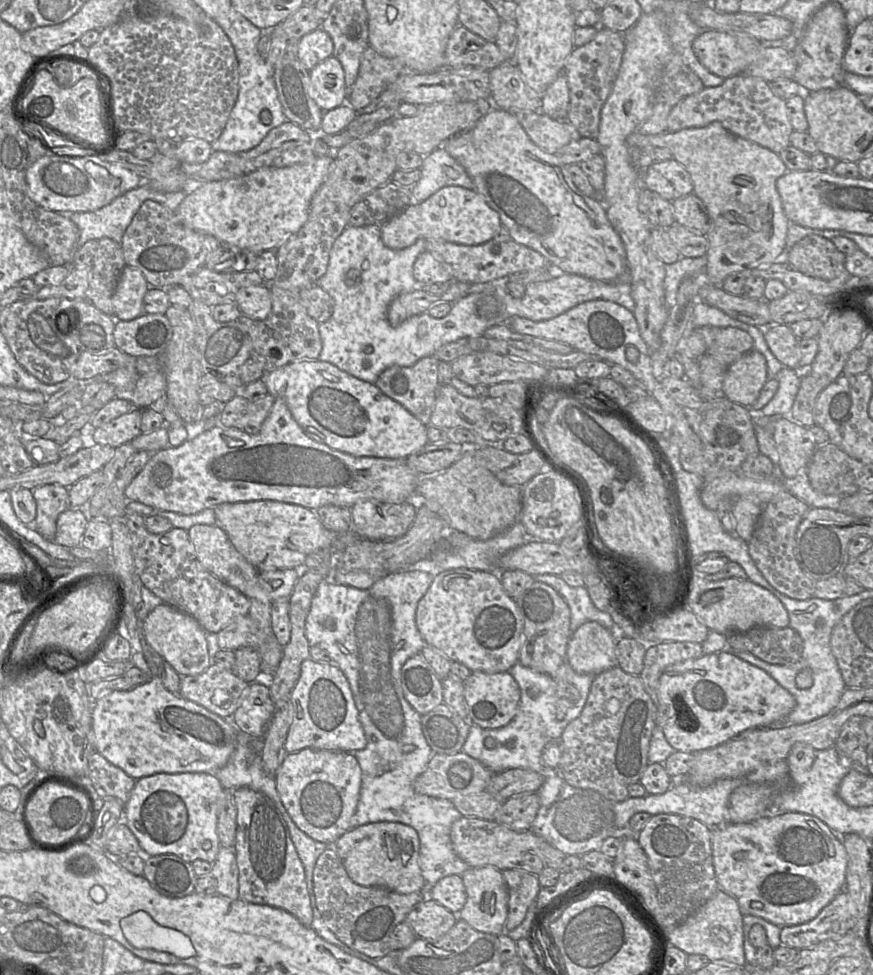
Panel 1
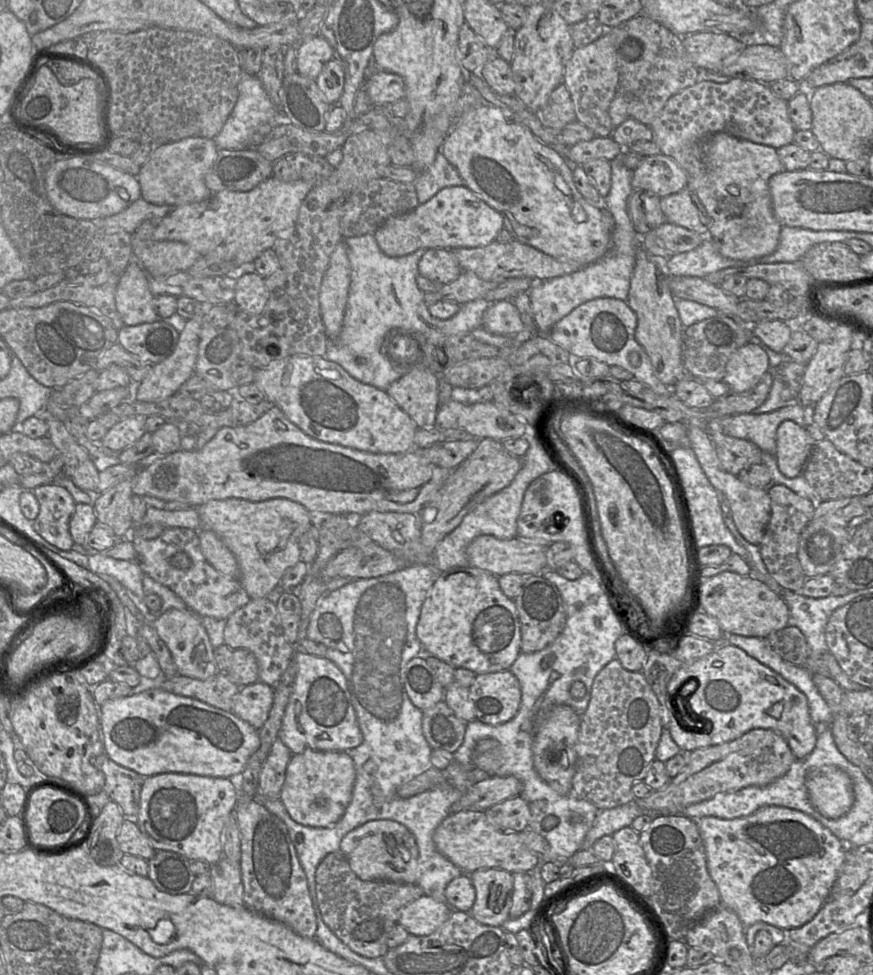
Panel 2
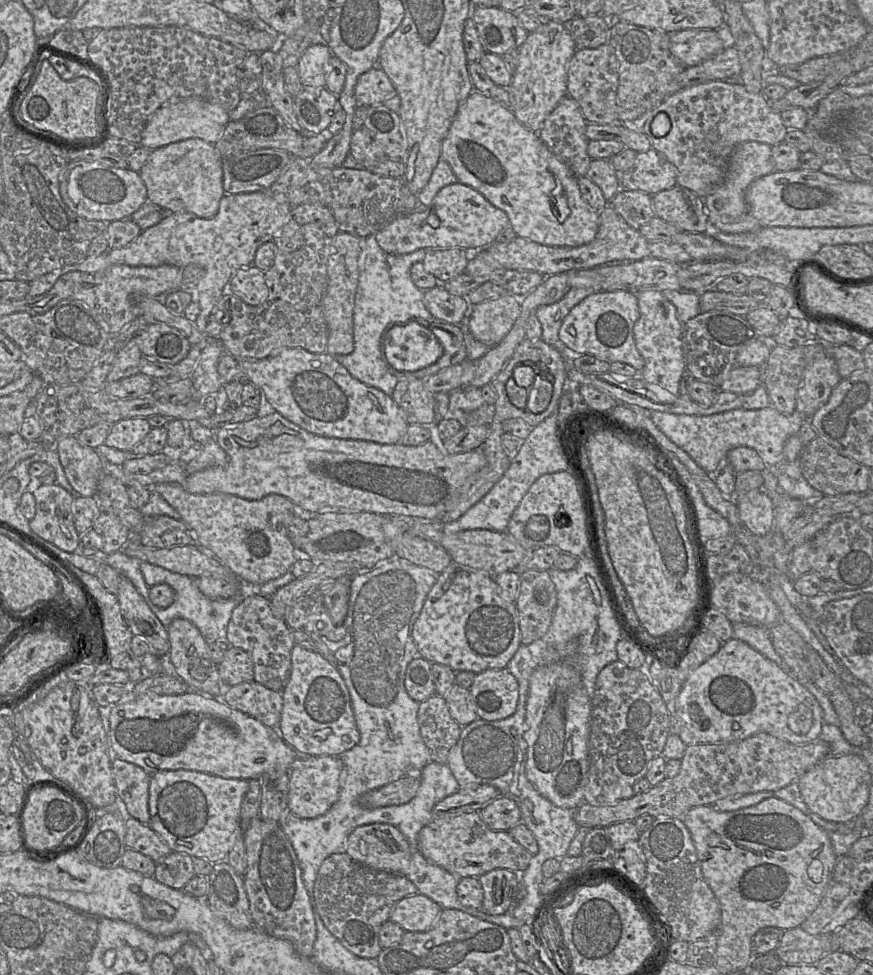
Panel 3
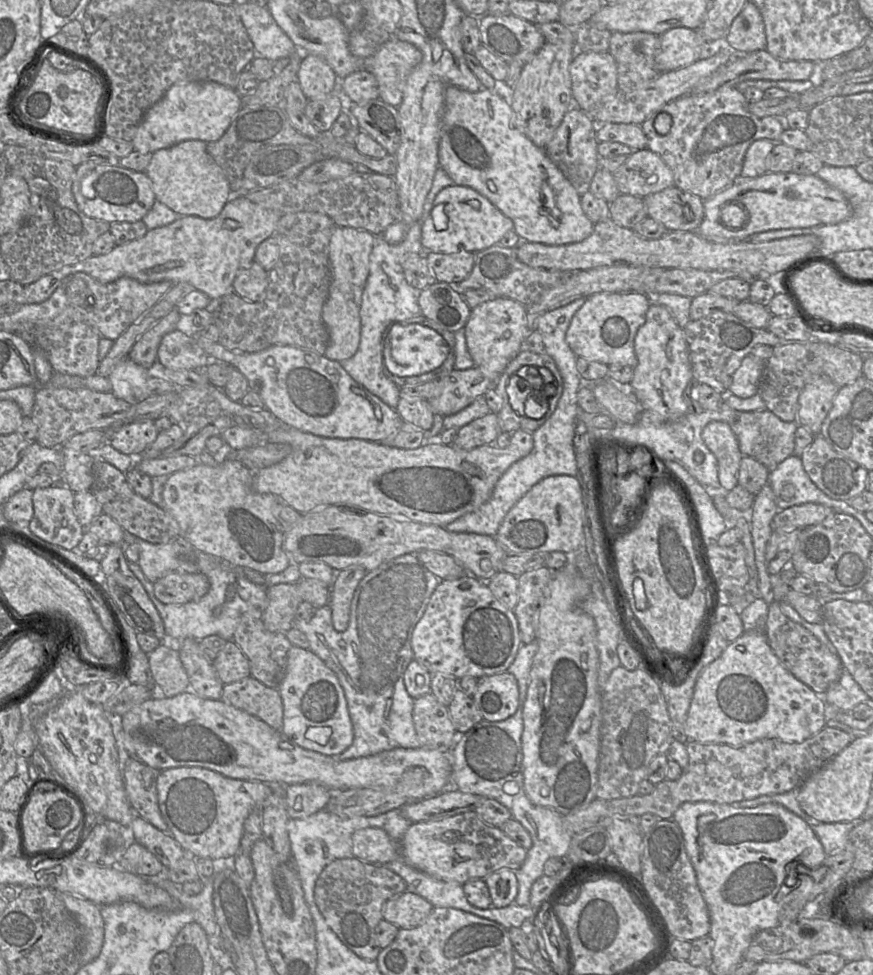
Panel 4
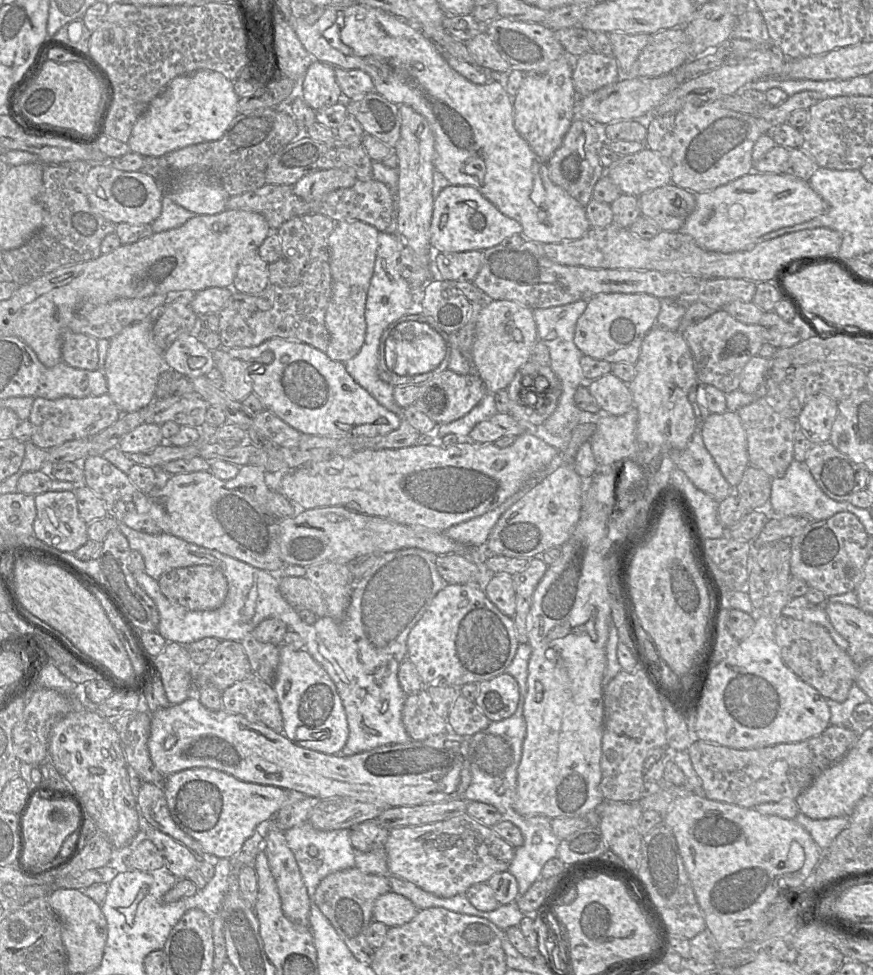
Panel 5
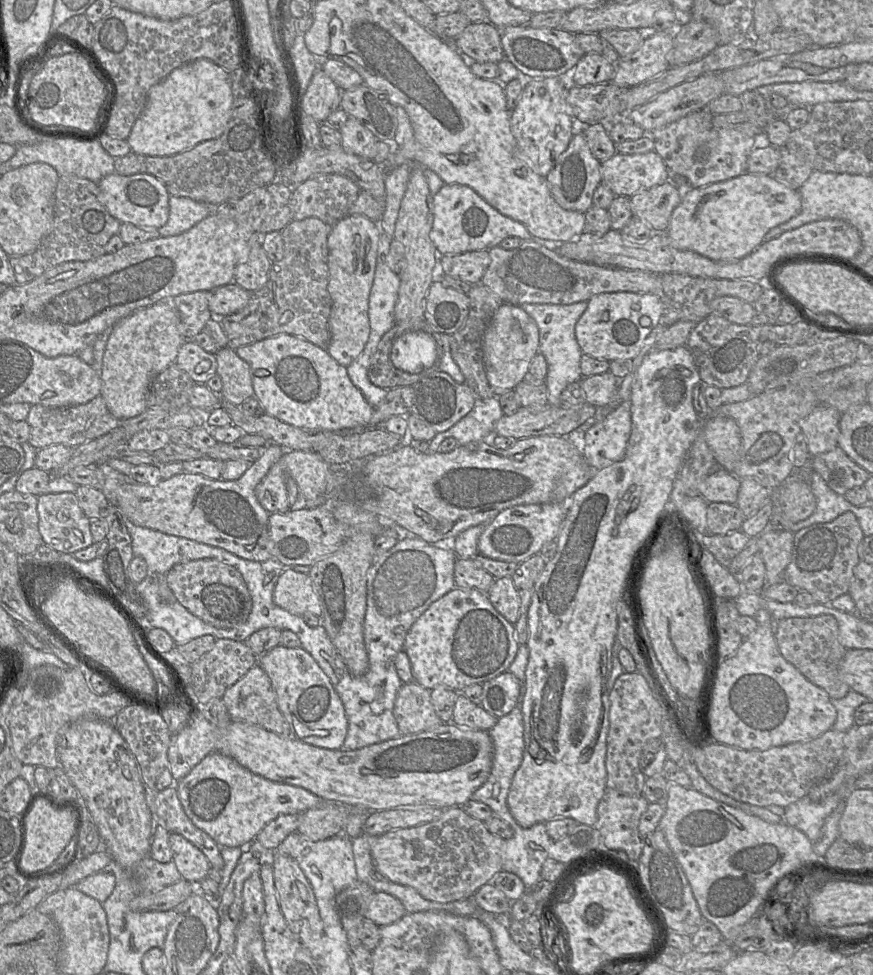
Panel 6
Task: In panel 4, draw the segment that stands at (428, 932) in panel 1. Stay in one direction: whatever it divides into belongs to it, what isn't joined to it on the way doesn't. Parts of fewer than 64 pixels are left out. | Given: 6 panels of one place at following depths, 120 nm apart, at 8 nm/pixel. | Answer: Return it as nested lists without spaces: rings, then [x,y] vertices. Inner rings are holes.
[[[405,891],[384,904],[382,918],[398,929],[412,929],[423,923],[433,909],[421,896]]]

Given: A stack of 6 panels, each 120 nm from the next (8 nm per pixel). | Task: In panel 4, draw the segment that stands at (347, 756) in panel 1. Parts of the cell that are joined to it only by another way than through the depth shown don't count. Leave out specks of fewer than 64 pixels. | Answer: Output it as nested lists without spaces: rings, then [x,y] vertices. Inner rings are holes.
[[[320,784],[286,785],[285,808],[289,819],[306,818],[326,807],[332,791]]]

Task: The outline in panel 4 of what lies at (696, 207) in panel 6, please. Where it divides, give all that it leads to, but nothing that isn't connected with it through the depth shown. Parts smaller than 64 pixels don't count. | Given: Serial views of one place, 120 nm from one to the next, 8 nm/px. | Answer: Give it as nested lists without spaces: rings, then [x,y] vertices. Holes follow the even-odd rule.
[[[766,172],[754,178],[740,175],[730,186],[704,200],[703,204],[704,219],[697,233],[714,242],[741,242],[753,234],[770,230],[838,224],[853,213],[850,202],[841,191],[817,175],[793,172]],[[728,204],[742,207],[746,214],[746,222],[742,227],[729,228],[723,223],[723,207]]]

